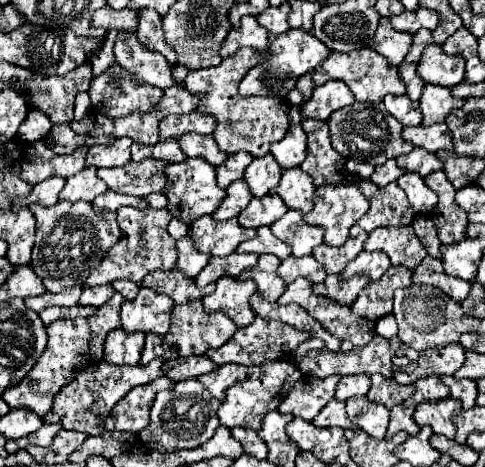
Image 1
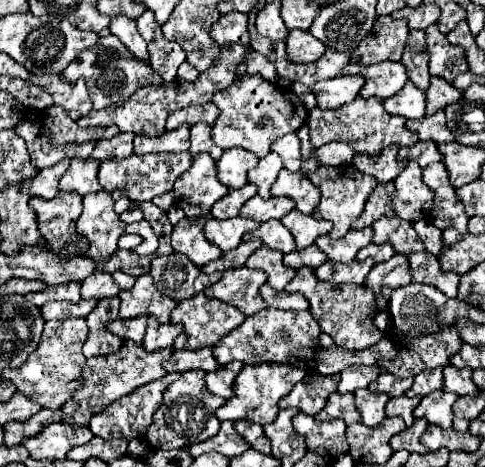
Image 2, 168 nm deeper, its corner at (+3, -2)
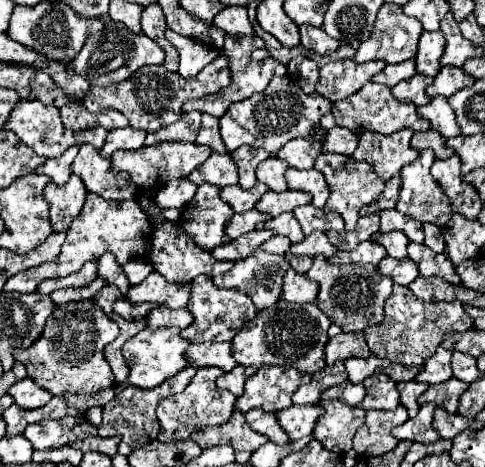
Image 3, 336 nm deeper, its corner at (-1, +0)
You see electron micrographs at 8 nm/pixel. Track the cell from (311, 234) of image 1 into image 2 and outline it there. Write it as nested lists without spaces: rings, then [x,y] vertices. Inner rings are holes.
[[[291,210],[287,216],[283,216],[281,224],[293,234],[293,238],[297,242],[297,250],[311,246],[317,236],[329,234],[329,230],[331,230],[331,222],[315,220],[313,216],[299,214],[297,210]]]

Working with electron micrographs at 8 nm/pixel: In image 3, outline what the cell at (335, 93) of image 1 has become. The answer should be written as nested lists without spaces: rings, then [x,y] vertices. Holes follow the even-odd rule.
[[[337,60],[321,68],[321,78],[317,82],[317,92],[331,100],[339,102],[359,92],[373,74],[381,72],[387,64],[383,60],[371,60],[357,64],[355,60]]]

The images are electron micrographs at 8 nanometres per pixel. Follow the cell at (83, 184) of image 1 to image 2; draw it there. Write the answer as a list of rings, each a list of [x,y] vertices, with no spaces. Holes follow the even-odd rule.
[[[71,160],[69,170],[63,174],[59,182],[61,192],[75,192],[79,196],[87,196],[91,192],[99,192],[101,186],[97,182],[97,168],[99,162],[87,160]]]

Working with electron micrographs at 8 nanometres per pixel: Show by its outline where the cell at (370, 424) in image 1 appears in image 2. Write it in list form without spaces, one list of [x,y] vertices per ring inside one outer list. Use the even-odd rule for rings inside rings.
[[[369,390],[355,392],[355,406],[361,412],[363,424],[369,428],[375,428],[379,426],[379,422],[383,422],[385,404],[387,404],[387,396],[383,394],[371,394]]]

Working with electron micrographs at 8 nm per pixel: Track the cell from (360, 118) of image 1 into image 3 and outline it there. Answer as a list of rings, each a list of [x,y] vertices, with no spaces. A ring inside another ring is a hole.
[[[369,82],[363,90],[359,90],[357,94],[349,96],[347,100],[343,102],[337,102],[333,106],[333,116],[335,116],[335,124],[337,126],[343,126],[343,128],[349,128],[353,130],[355,134],[363,134],[365,130],[375,130],[379,134],[391,134],[391,132],[397,132],[397,130],[403,130],[403,128],[413,128],[415,132],[417,130],[429,130],[429,122],[425,118],[419,118],[417,116],[417,106],[411,104],[411,102],[401,102],[401,100],[395,100],[395,96],[391,94],[391,88],[389,86],[381,86],[381,84],[375,84],[375,82]]]

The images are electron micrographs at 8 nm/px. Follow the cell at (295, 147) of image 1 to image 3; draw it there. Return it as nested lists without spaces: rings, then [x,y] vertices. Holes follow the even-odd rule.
[[[317,124],[317,126],[311,130],[311,136],[309,136],[309,138],[289,140],[289,142],[277,152],[277,158],[283,160],[283,162],[287,162],[287,164],[293,166],[293,168],[299,168],[299,170],[313,168],[317,156],[321,154],[323,142],[325,142],[325,130],[323,130],[321,124]]]

